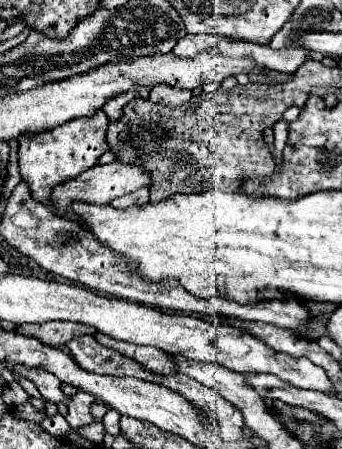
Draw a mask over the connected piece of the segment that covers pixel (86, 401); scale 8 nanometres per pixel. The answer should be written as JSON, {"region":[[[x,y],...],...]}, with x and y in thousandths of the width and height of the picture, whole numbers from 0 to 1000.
{"region":[[[231,871],[225,880],[208,884],[208,898],[196,898],[196,942],[208,947],[208,955],[231,955],[249,951],[260,942],[272,942],[272,924],[266,924],[266,898],[278,893],[278,884]]]}

